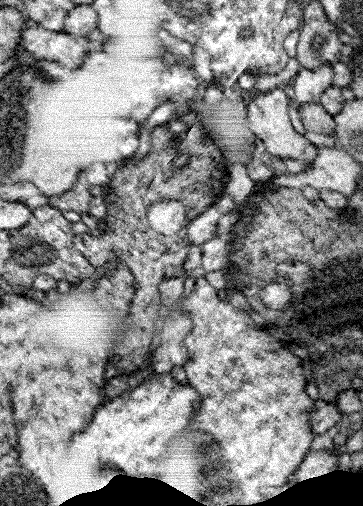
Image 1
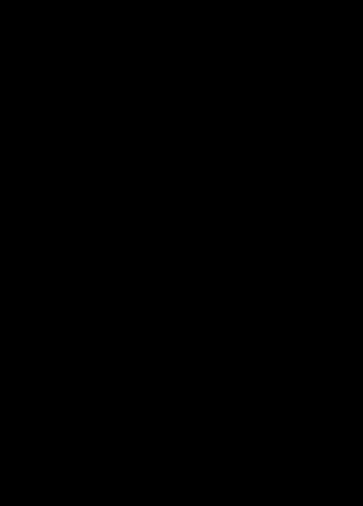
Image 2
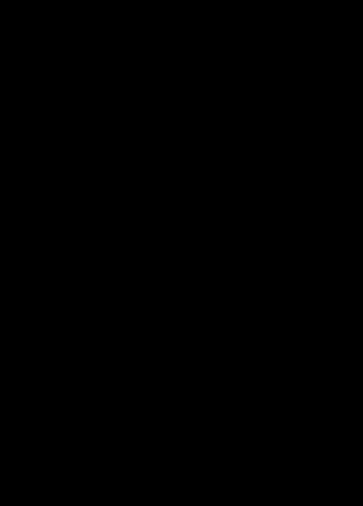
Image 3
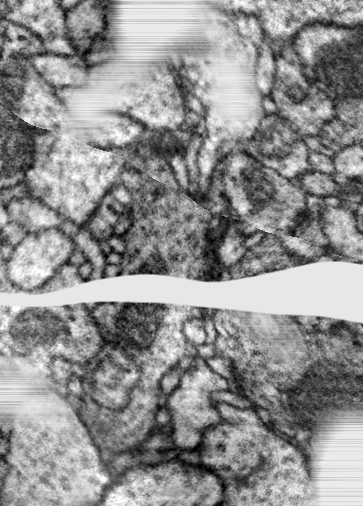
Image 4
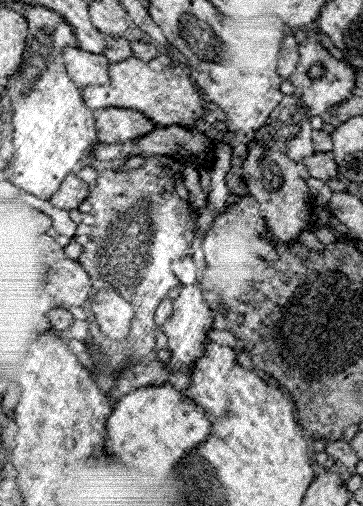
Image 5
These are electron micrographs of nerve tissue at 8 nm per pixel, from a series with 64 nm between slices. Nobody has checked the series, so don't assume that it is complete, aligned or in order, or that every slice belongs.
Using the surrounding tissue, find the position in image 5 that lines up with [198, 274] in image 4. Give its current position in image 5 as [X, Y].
[181, 233]

